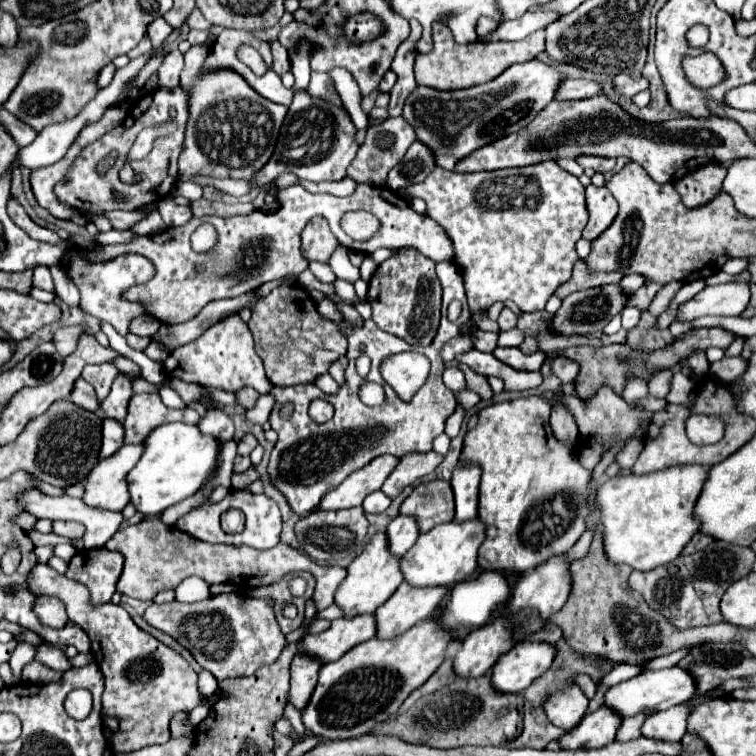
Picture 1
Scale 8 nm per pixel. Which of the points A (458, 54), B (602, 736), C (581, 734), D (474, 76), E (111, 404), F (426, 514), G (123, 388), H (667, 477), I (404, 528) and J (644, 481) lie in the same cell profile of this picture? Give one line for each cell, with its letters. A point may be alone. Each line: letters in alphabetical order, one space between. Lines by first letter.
A D
B C
E G
F
H J
I

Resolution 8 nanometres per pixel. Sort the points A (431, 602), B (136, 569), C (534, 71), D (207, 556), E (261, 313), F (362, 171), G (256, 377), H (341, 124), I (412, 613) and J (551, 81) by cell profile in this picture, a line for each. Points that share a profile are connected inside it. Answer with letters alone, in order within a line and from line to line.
A I
B D
C J
E
F
G
H

